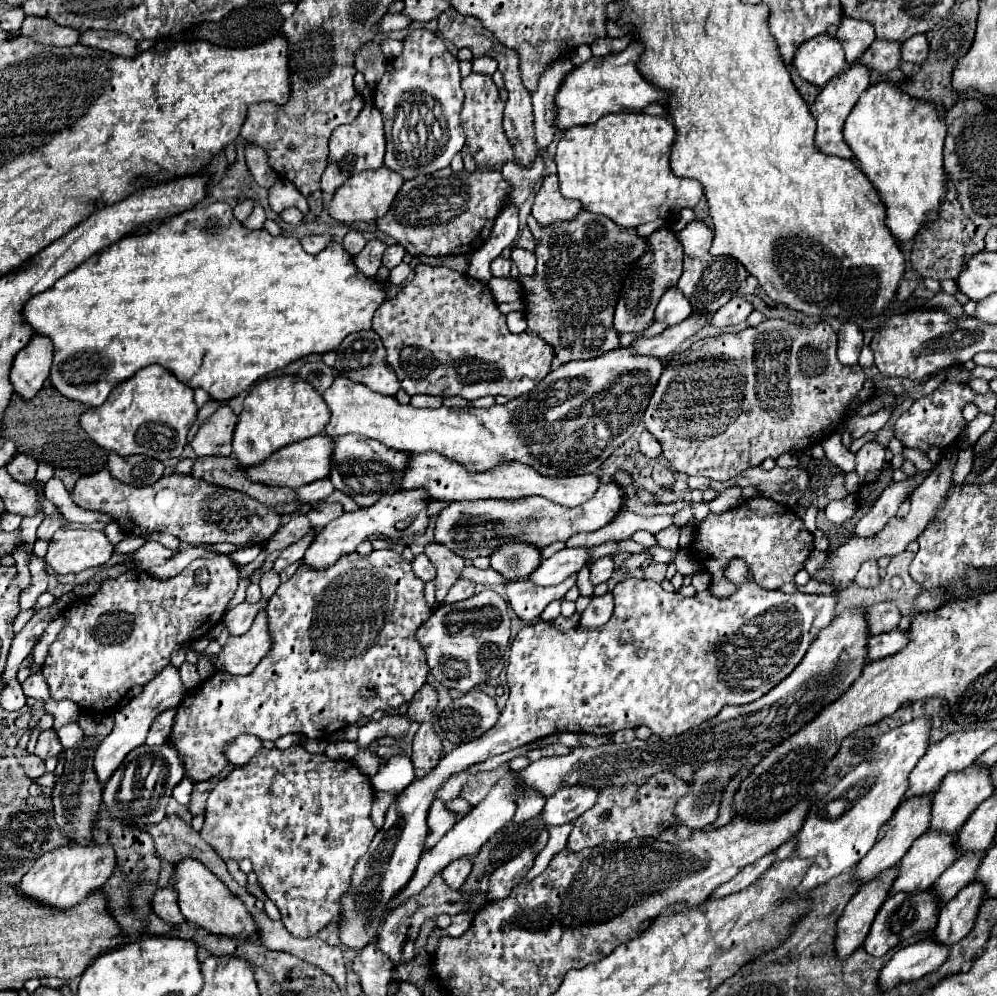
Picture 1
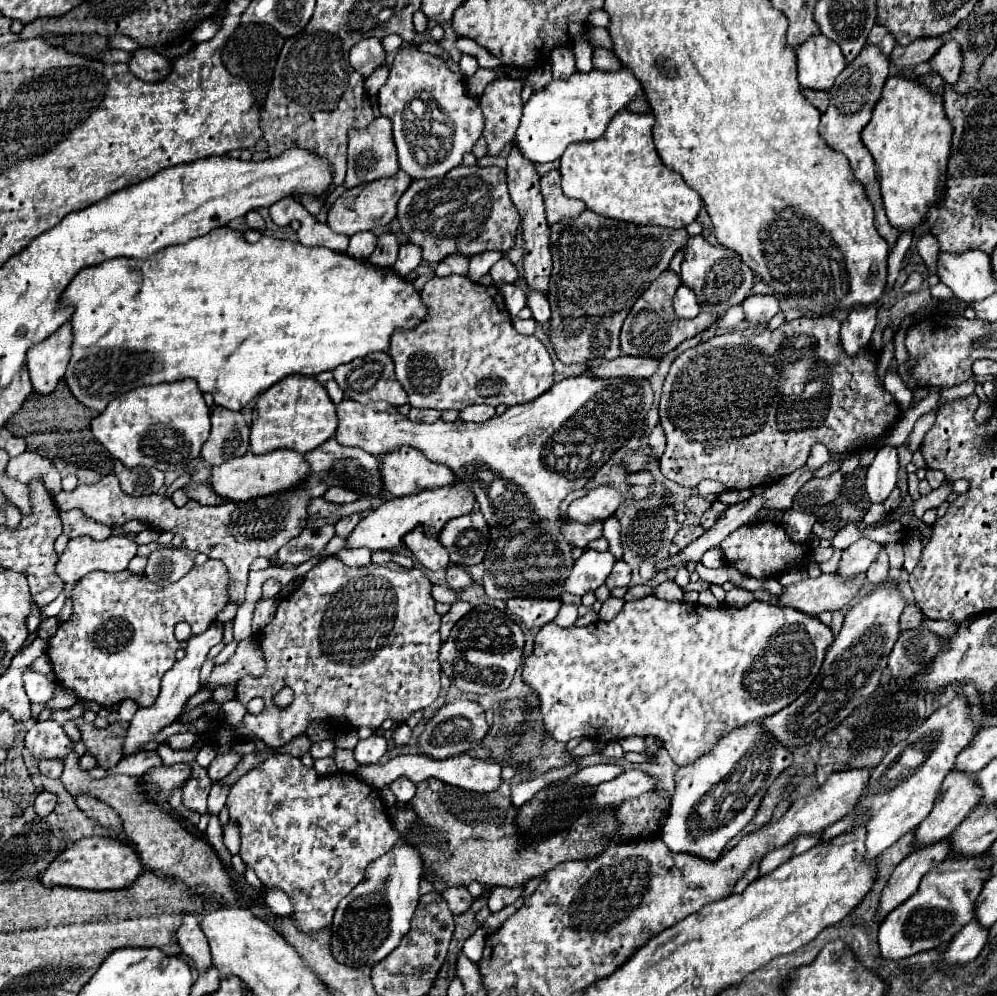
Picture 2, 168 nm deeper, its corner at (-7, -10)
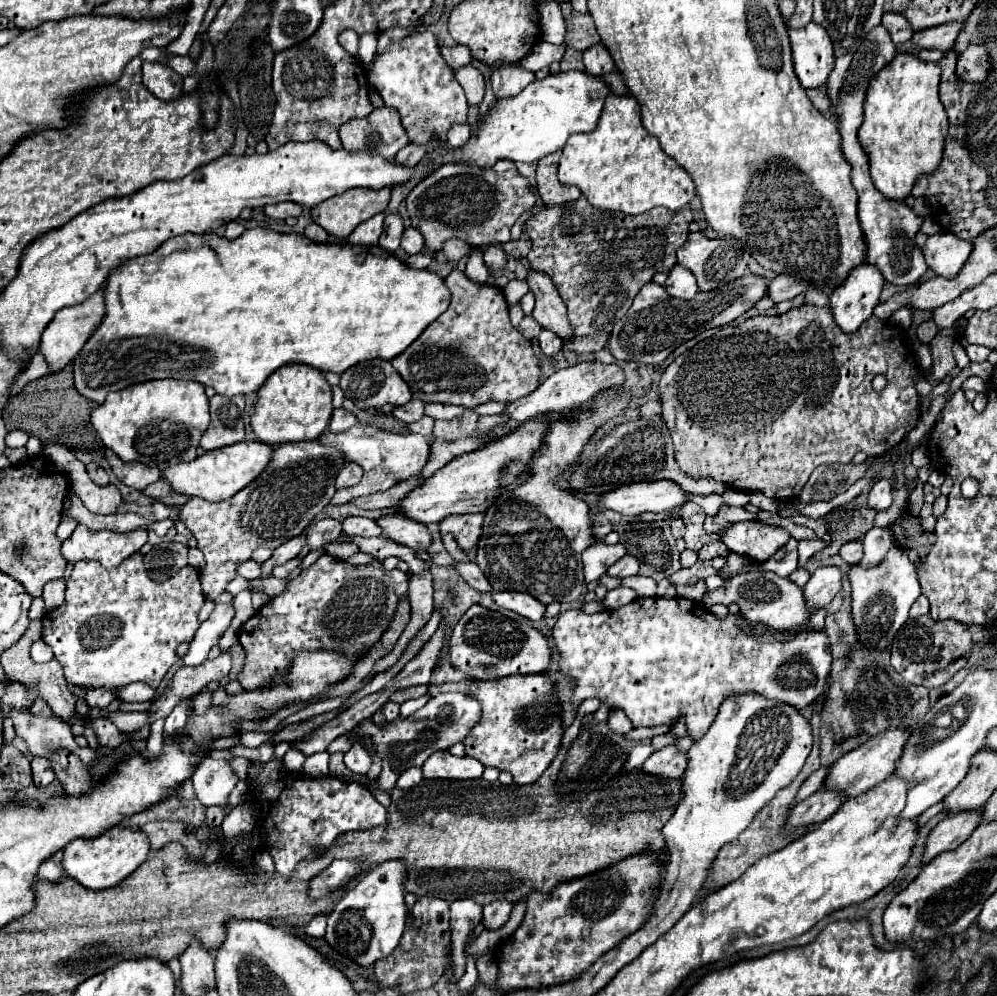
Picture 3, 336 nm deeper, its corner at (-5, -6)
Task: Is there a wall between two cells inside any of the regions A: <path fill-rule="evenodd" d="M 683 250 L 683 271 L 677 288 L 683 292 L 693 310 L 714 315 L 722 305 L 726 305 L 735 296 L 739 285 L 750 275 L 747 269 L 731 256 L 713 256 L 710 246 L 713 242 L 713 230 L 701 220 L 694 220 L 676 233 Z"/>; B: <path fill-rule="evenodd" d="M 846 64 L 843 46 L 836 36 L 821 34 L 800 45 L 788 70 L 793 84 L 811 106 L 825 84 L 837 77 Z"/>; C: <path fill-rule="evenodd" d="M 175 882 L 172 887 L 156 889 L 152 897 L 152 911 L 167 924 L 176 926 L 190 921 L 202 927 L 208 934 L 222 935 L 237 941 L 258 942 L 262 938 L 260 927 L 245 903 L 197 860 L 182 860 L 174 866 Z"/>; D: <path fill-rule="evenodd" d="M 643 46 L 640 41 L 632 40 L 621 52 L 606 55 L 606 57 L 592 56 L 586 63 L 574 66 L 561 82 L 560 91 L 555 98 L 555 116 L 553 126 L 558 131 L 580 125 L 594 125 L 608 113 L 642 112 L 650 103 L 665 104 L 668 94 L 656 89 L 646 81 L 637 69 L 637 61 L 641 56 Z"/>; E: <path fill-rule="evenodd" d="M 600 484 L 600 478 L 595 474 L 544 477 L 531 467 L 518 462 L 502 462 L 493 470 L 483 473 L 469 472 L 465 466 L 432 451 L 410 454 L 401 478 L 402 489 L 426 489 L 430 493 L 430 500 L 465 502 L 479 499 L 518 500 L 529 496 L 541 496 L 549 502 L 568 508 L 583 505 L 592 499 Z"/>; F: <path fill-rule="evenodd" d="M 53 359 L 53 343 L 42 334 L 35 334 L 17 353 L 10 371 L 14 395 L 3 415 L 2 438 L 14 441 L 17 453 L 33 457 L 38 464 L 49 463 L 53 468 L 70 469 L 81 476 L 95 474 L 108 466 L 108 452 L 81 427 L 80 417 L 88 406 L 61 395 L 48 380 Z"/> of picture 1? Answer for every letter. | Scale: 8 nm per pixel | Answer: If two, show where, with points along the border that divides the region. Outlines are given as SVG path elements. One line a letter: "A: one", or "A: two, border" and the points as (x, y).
A: one
B: two, border (792, 63), (796, 72), (802, 78), (821, 88)
C: two, border (171, 887), (177, 892), (177, 904), (186, 920)
D: one
E: one
F: two, border (47, 379), (31, 398), (26, 399), (18, 394), (14, 394)

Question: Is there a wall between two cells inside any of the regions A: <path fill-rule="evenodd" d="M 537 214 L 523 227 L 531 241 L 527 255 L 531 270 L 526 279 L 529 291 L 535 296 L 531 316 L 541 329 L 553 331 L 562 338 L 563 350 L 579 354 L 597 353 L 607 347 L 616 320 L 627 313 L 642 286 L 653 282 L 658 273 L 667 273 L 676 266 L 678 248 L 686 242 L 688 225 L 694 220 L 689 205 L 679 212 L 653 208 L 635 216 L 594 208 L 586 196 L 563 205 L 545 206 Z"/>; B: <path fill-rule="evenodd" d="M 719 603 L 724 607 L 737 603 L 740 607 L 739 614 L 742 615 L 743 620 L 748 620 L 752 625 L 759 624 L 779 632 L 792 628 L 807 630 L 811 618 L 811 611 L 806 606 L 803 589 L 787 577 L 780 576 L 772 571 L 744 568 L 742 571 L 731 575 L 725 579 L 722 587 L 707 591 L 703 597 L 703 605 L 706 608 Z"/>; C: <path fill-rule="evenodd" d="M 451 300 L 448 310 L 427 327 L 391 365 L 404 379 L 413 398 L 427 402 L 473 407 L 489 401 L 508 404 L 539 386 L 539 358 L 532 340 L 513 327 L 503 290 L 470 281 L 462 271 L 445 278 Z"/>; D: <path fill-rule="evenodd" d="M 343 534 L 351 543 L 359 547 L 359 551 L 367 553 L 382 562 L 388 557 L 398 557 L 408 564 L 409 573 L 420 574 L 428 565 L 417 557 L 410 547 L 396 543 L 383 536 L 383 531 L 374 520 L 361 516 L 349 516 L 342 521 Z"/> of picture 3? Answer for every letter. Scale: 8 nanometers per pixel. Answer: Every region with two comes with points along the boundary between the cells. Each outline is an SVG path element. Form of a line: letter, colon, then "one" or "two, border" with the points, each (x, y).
A: two, border (531, 270), (544, 272), (549, 277), (566, 308), (567, 319), (574, 335), (564, 343)
B: one
C: one
D: two, border (382, 536), (350, 535), (348, 537)

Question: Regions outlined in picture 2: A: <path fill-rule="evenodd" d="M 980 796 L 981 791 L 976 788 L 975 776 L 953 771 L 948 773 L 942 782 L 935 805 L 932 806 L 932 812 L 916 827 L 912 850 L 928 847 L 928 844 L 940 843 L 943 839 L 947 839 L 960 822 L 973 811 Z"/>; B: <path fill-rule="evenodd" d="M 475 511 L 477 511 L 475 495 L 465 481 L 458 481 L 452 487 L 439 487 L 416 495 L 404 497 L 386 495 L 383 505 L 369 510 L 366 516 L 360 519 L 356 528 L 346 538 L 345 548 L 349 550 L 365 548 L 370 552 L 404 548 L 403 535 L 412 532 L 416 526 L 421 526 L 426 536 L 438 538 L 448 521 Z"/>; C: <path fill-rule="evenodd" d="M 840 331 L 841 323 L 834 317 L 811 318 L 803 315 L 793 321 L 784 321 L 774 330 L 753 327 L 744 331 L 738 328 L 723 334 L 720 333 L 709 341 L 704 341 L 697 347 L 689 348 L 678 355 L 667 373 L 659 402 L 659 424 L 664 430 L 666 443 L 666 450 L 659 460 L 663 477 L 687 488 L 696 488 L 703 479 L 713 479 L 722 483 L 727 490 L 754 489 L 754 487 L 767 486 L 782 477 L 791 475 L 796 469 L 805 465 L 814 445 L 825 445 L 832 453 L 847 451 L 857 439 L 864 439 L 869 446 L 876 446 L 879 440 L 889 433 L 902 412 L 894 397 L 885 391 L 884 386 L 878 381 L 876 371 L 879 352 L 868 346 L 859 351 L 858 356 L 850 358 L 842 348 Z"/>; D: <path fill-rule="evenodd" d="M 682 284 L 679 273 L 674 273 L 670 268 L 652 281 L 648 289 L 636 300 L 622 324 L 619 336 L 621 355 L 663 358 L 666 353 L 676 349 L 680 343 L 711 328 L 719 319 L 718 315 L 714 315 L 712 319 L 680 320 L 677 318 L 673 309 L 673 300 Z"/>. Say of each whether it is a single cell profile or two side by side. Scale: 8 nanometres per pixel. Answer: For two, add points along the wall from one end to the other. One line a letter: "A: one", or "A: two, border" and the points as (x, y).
A: one
B: one
C: one
D: one

